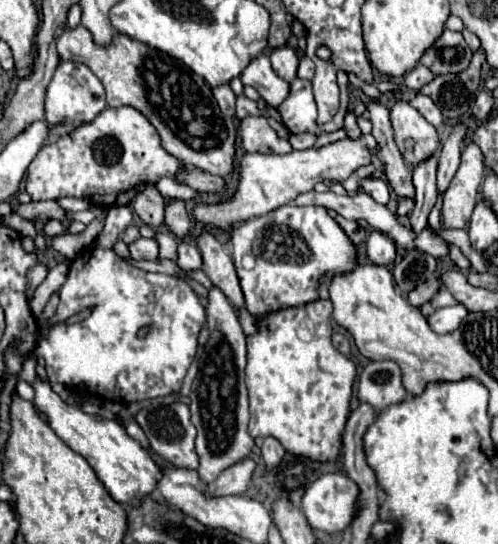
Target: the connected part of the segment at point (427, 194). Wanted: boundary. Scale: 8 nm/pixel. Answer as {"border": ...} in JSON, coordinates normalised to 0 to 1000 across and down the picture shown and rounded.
{"border":[[[878,283],[861,287],[853,298],[825,305],[829,342],[833,342],[833,382],[825,390],[825,419],[845,426],[857,415],[857,397],[878,368]]]}

